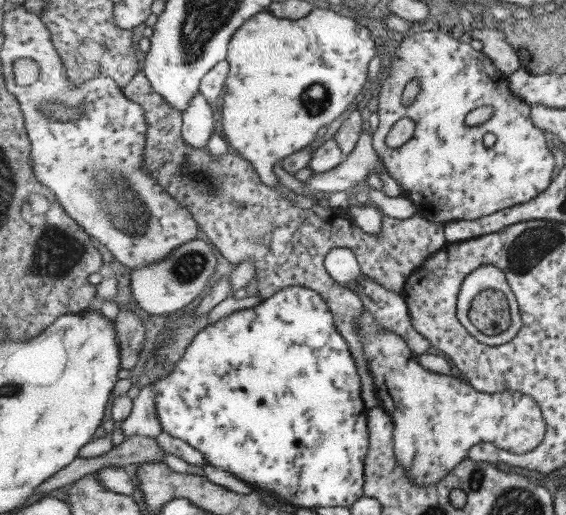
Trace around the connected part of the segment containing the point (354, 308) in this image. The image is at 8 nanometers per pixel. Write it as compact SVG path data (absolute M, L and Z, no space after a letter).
M144 71L132 79L129 86L124 88L124 93L130 100L137 101L142 108L145 108L146 121L149 125L149 136L145 144L145 168L148 168L153 177L164 185L170 196L176 197L182 205L190 209L204 232L203 237L209 239L235 268L242 265L245 260L253 260L257 273L257 294L262 300L276 295L286 287L296 286L310 288L322 296L322 299L328 303L328 310L334 316L336 330L349 341L350 354L356 362L356 370L362 382L362 396L366 408L369 410L378 407L378 394L369 369L369 360L365 355L365 340L361 337L361 328L357 324L365 309L362 297L354 288L341 285L333 279L325 266L326 257L334 248L350 248L357 254L365 275L376 277L385 288L402 293L408 280L418 276L426 264L425 260L447 246L445 224L434 222L420 214L414 214L404 220L384 217L381 231L375 235L367 233L356 225L344 210L334 207L324 208L320 204L315 204L310 209L300 209L294 204L294 200L290 200L289 196L278 187L267 185L261 179L257 168L243 155L226 153L217 157L210 152L209 147L201 149L186 144L183 137L183 112L174 108L161 93L156 92Z

